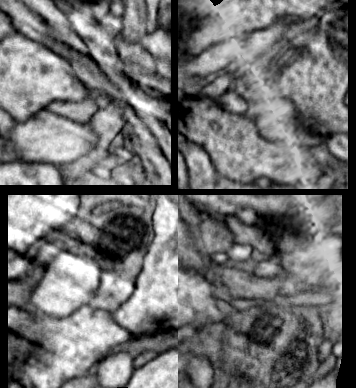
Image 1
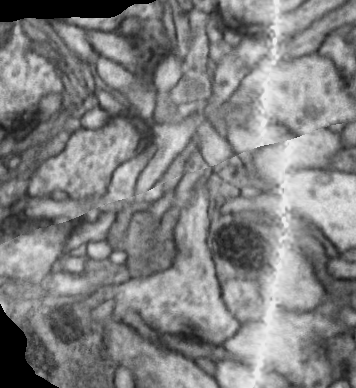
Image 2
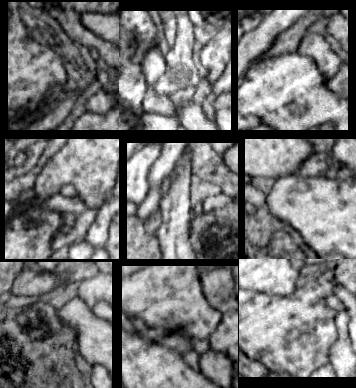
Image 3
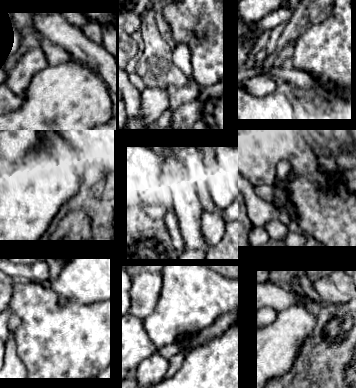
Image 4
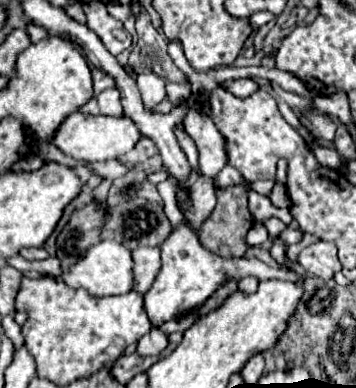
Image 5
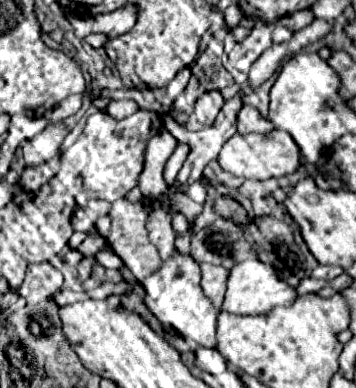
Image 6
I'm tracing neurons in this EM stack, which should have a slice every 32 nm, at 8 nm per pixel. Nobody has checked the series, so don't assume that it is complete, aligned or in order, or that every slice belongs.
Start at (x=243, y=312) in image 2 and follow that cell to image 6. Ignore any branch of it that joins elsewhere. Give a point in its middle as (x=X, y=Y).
(x=214, y=279)

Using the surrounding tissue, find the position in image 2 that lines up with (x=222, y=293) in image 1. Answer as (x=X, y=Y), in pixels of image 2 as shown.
(x=112, y=291)

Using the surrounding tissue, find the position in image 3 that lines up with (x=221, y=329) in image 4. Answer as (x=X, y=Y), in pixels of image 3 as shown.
(x=141, y=328)

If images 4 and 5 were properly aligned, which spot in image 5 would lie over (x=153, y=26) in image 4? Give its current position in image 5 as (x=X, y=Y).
(x=147, y=16)

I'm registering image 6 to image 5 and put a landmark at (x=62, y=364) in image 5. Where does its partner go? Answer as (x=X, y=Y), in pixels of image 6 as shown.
(x=301, y=383)

